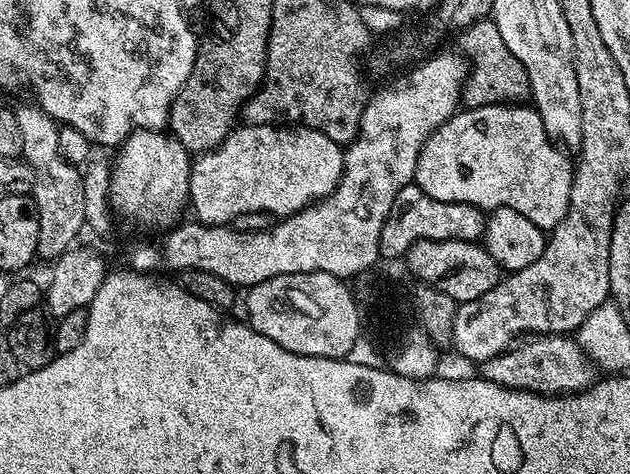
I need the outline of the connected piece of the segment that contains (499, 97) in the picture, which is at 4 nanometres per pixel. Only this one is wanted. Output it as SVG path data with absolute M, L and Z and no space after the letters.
M491 18L480 19L464 31L459 32L459 54L468 61L468 76L464 81L462 103L465 108L485 107L491 103L511 103L520 105L531 96L530 77L526 73L526 65L506 49L502 37L498 33L498 25Z

